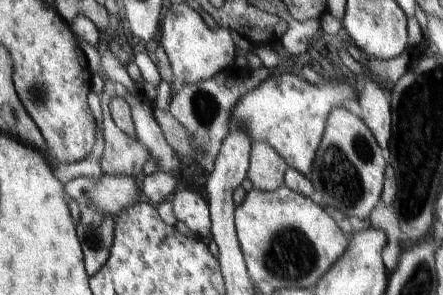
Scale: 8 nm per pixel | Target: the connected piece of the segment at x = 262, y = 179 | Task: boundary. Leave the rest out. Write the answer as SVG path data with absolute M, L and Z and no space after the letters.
M253 141L250 149L247 178L255 189L275 191L284 185L284 175L288 163L271 147L262 141Z

